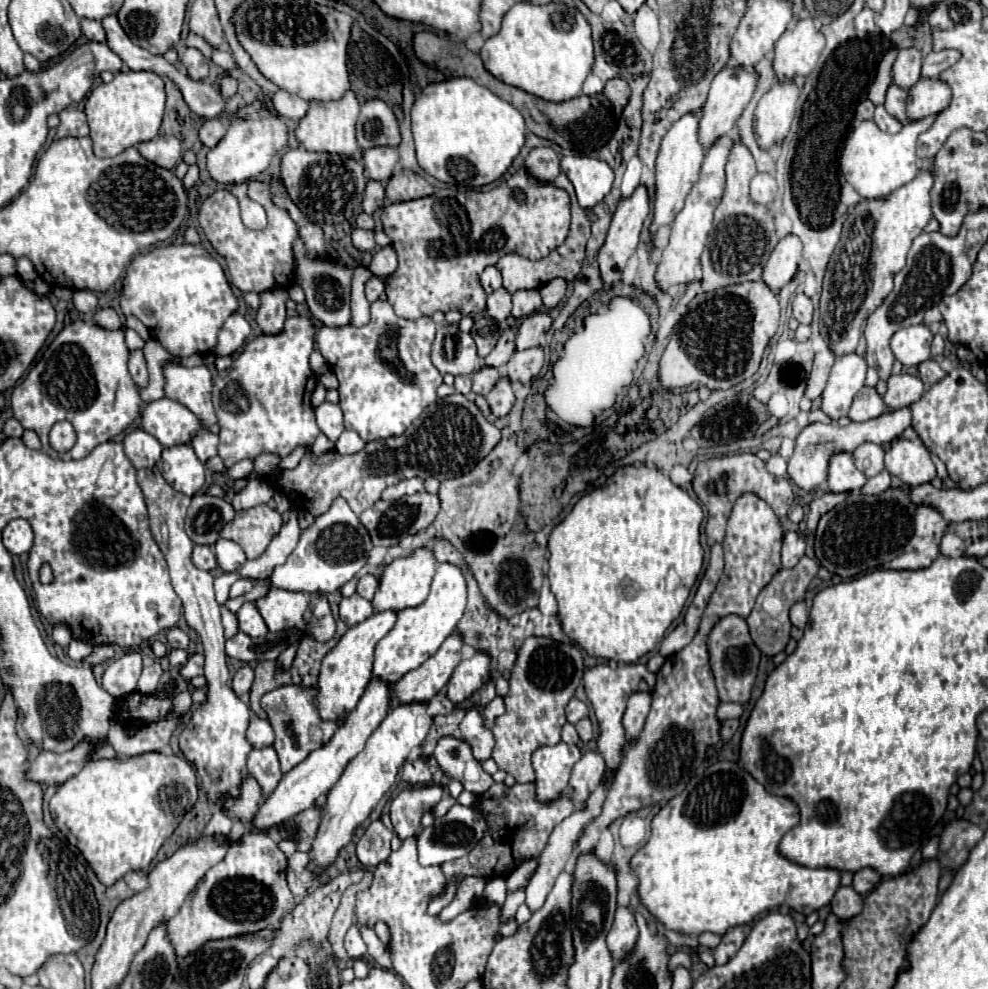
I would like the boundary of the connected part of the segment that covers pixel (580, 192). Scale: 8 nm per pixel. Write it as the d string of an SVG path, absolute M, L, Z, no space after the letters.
M563 157L561 171L575 187L577 201L583 209L593 209L613 185L613 171L605 161L591 157Z

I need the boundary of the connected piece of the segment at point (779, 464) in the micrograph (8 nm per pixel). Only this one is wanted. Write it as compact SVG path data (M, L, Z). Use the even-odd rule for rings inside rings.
M773 455L767 461L767 471L773 475L787 475L787 461L781 455Z

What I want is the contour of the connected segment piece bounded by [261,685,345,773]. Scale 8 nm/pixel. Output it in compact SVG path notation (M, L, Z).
M283 685L283 687L277 687L273 691L267 691L261 697L261 707L265 709L267 719L269 719L271 727L273 727L273 731L275 731L273 749L279 755L279 763L281 763L281 771L283 773L291 771L311 751L323 747L325 743L329 743L333 733L345 721L345 715L339 715L333 721L323 721L319 717L319 711L317 711L317 705L315 705L315 697L317 697L317 687L303 687L303 685Z

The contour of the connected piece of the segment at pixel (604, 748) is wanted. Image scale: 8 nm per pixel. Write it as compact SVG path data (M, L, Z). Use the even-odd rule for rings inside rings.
M601 663L593 669L587 669L585 675L583 675L583 685L585 685L585 693L591 701L591 705L595 707L595 717L599 721L599 741L597 741L597 753L605 759L605 775L603 775L603 781L607 775L615 773L623 755L625 755L625 747L627 747L627 735L625 735L625 729L623 729L623 723L621 723L621 717L625 713L625 707L627 707L627 699L631 697L631 693L637 691L637 685L639 681L648 681L650 687L654 687L656 684L656 675L649 672L647 667L643 663L631 663L631 665L623 665L623 667L617 667L617 669L611 669L609 665Z

